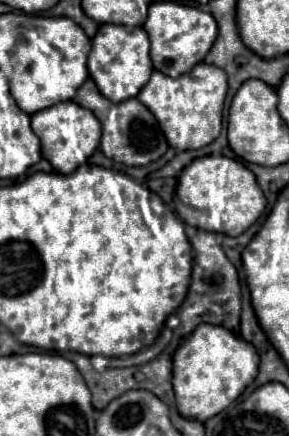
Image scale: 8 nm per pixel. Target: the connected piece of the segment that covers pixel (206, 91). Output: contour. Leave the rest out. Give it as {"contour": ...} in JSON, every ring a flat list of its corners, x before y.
{"contour":[[199,63,177,79,153,71,149,83,143,87,143,91,139,91,137,99,155,115,161,131,167,137,167,143,177,151,189,151,201,149,219,137,225,95,227,73,215,65]]}

